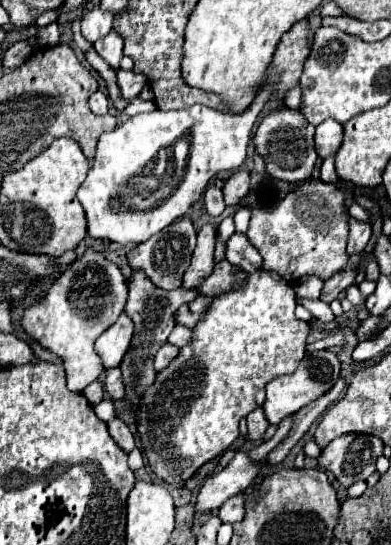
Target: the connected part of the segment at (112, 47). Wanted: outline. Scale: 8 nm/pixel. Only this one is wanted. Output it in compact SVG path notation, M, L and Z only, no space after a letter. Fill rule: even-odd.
M110 31L106 37L98 39L98 43L94 43L96 53L114 69L120 69L120 59L122 59L122 37L116 31Z

